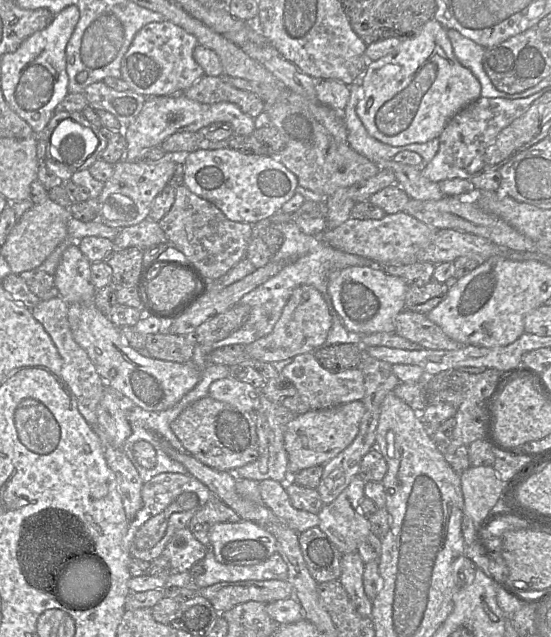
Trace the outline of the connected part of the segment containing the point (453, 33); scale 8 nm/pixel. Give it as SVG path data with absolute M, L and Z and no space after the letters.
M447 29L447 35L452 43L453 51L459 62L468 68L481 84L480 94L488 98L521 99L532 95L532 88L515 94L499 91L492 84L483 67L485 48L473 40L466 38L455 29Z

